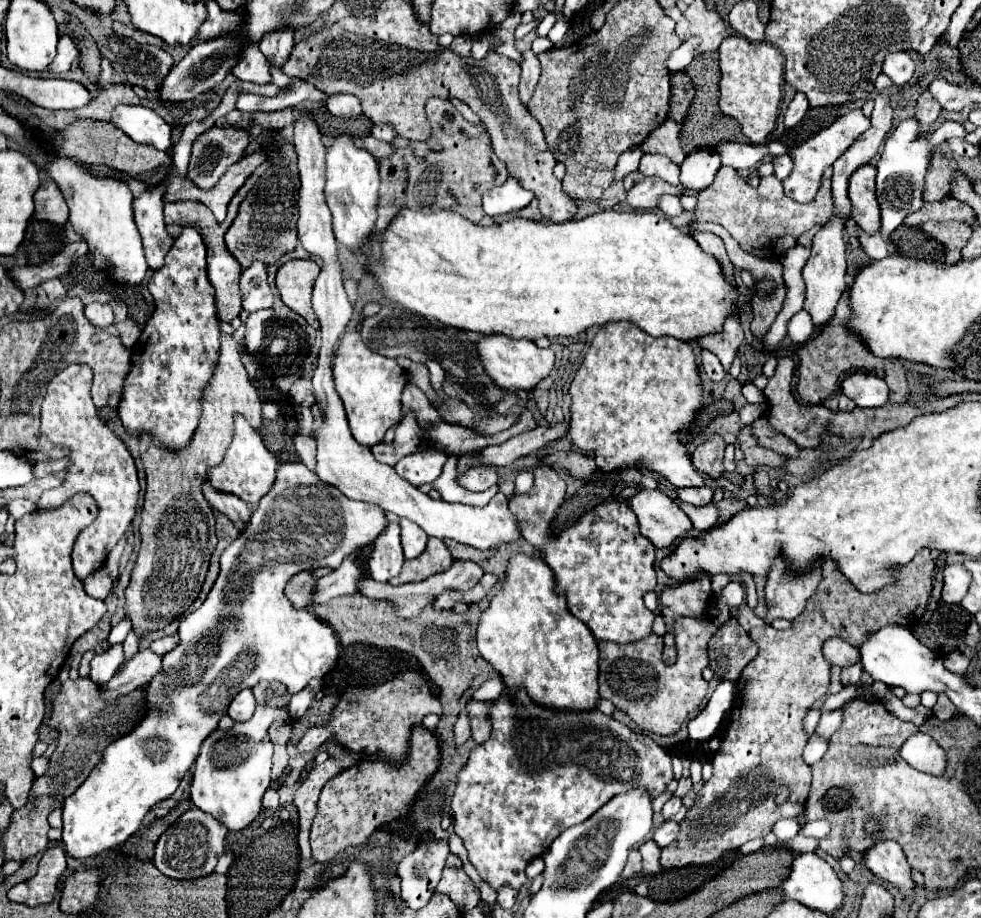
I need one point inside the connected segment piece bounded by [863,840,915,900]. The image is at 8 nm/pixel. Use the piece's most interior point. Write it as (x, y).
(886, 860)

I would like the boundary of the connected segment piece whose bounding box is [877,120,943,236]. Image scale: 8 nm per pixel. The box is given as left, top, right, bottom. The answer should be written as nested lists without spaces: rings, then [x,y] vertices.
[[[905,120],[895,128],[895,132],[887,138],[885,148],[879,156],[877,162],[877,200],[881,208],[881,236],[889,236],[897,226],[903,224],[903,218],[923,204],[923,178],[927,172],[927,162],[931,158],[931,148],[941,144],[943,138],[939,132],[933,132],[927,138],[917,138],[917,136],[907,136],[905,140]]]

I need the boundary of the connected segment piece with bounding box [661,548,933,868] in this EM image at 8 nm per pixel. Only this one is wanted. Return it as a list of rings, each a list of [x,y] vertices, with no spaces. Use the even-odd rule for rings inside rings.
[[[923,548],[909,564],[895,570],[895,584],[887,584],[873,594],[861,594],[841,574],[835,560],[827,558],[821,584],[789,630],[753,628],[749,632],[759,646],[759,654],[743,668],[737,680],[727,734],[713,758],[713,776],[703,784],[697,794],[697,804],[693,804],[681,822],[679,838],[673,846],[663,848],[663,868],[713,862],[725,852],[737,850],[747,840],[763,838],[777,820],[803,814],[811,786],[811,768],[801,758],[807,744],[803,718],[813,702],[825,696],[829,686],[829,662],[821,654],[823,642],[839,636],[859,646],[869,630],[879,630],[887,624],[915,626],[931,594],[931,566],[931,550]],[[783,784],[791,788],[791,796],[783,806],[775,806],[773,800]]]

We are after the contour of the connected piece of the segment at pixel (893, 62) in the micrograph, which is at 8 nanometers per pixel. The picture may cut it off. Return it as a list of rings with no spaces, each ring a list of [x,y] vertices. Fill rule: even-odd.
[[[907,52],[887,54],[887,58],[883,62],[883,74],[887,74],[893,80],[893,84],[897,84],[897,86],[907,84],[913,76],[913,70],[915,70],[915,66]]]

